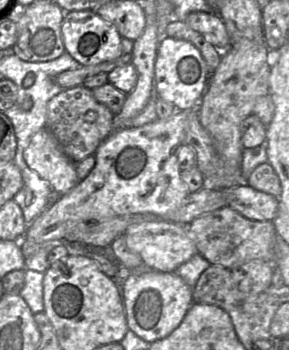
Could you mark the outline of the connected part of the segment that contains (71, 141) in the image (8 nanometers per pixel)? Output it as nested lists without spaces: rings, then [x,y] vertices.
[[[80,85],[62,90],[47,104],[46,128],[55,136],[65,154],[75,163],[94,155],[99,145],[113,133],[114,113],[98,102],[92,90]]]

